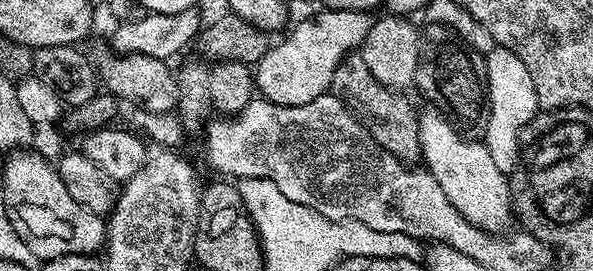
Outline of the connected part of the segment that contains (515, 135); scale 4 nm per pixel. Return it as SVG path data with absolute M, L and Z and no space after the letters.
M502 47L492 48L485 64L485 81L487 84L487 100L489 116L485 144L489 155L493 155L493 163L503 173L510 175L519 165L521 152L521 134L523 128L540 112L537 91L533 87L533 75L529 75L529 67L513 51Z

